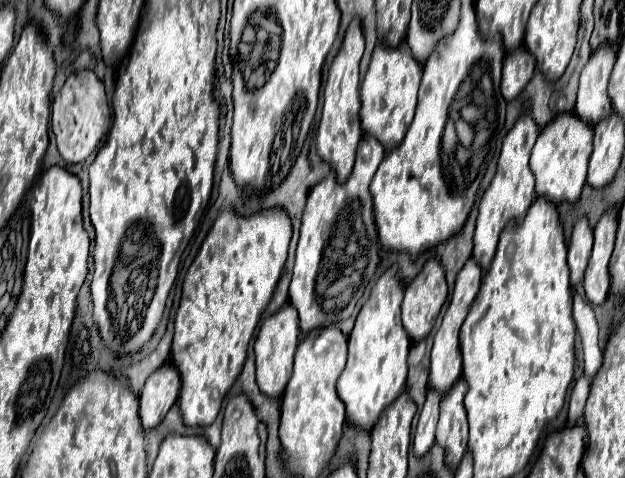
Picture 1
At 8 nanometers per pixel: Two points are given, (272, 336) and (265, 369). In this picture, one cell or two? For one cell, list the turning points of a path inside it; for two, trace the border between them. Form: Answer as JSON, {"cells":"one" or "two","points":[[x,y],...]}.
{"cells":"one","points":[[267,343],[262,366]]}

